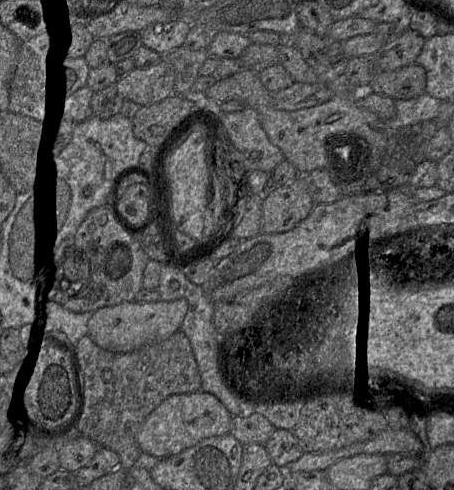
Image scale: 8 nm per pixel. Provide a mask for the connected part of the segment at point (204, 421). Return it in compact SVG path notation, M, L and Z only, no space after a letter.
M202 390L166 398L140 426L136 441L142 453L165 459L203 439L229 433L232 415L214 395Z

